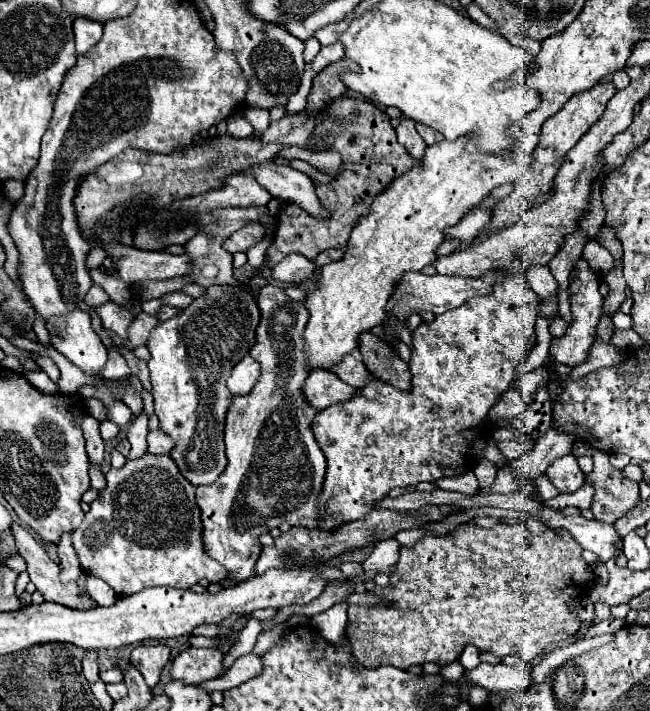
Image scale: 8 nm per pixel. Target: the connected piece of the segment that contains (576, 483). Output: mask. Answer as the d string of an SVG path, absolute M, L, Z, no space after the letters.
M574 455L556 459L556 463L552 463L552 467L548 467L546 475L550 477L550 481L554 483L554 487L560 493L574 493L584 483L584 473L580 471Z

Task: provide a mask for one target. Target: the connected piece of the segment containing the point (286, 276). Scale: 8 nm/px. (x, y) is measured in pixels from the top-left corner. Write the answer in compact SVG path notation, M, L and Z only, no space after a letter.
M300 253L286 255L274 269L272 269L272 279L280 283L304 283L312 279L316 273L316 263L312 259L306 259Z

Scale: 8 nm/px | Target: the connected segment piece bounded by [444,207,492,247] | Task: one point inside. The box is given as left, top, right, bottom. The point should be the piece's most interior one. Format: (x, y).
(468, 229)

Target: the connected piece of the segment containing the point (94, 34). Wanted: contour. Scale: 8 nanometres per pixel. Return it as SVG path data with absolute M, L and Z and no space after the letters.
M86 17L74 19L74 37L76 37L76 53L82 55L90 47L94 47L102 37L102 23Z

